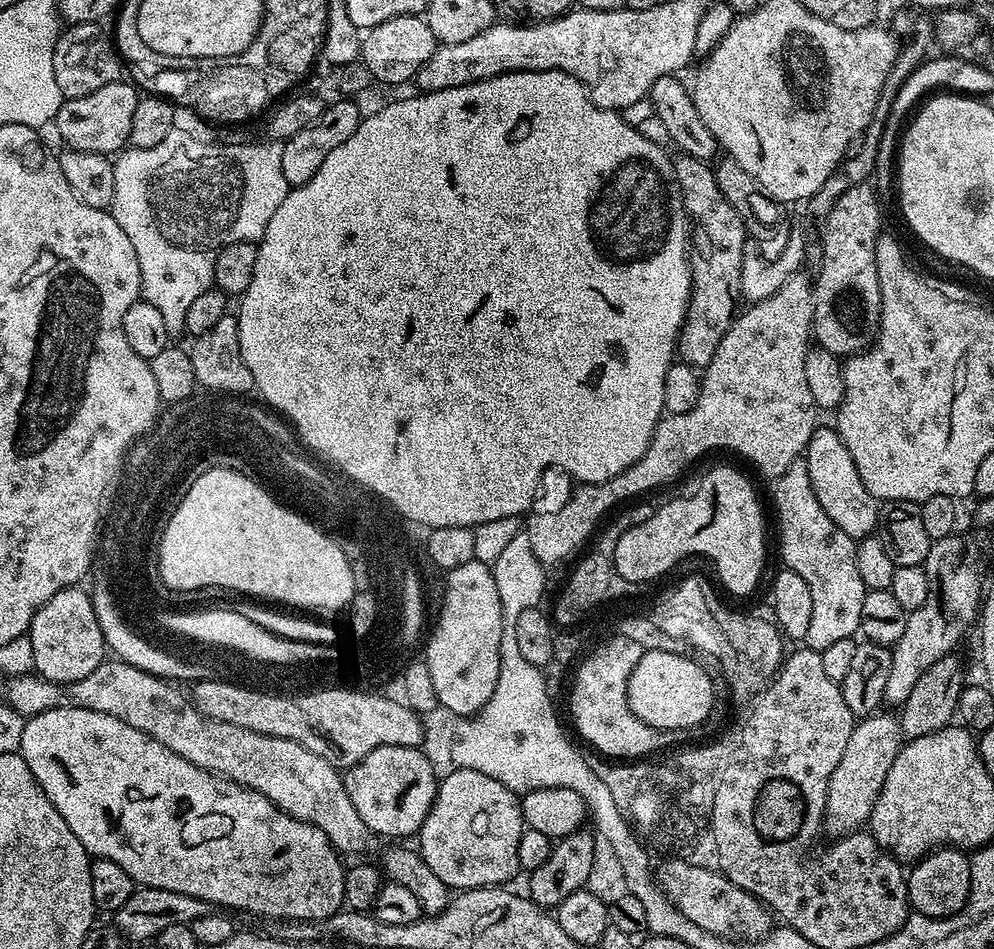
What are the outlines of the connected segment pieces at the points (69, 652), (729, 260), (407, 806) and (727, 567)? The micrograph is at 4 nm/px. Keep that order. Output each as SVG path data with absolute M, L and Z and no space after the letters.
M83 587L64 588L50 602L46 602L34 614L30 629L32 638L33 669L43 680L55 684L69 684L86 678L106 659L106 645L93 597Z
M683 154L677 157L674 160L674 171L684 211L690 221L692 269L692 296L688 300L684 325L680 328L678 356L683 363L703 370L707 368L710 358L714 358L714 350L718 350L737 311L742 262L746 255L746 233L738 210L730 206L726 198L722 198L715 171L703 160L695 160L694 157Z
M382 746L362 758L347 773L350 802L368 829L377 837L412 836L419 833L436 801L438 775L420 748Z
M712 468L696 484L689 496L680 496L669 504L657 507L650 518L640 525L621 531L616 537L610 559L612 568L626 582L636 582L643 586L648 580L664 576L679 560L687 556L701 556L712 563L720 584L732 596L748 596L760 580L764 568L764 512L760 500L752 489L752 484L736 468Z

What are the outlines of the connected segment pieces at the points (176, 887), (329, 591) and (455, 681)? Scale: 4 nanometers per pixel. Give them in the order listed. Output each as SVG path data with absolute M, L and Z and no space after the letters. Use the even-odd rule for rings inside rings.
M55 708L40 712L37 716L27 717L24 721L18 752L24 757L26 766L30 766L30 774L34 774L34 778L38 782L38 786L42 786L46 798L50 798L50 802L54 802L54 810L58 810L58 814L62 814L66 826L70 826L70 830L74 830L74 838L78 838L78 842L82 842L89 857L118 862L118 866L122 866L122 870L126 870L126 874L130 874L130 878L137 885L181 892L194 898L208 900L213 906L222 904L226 907L223 909L226 910L237 908L240 912L253 912L256 916L273 916L272 920L276 922L288 919L324 920L327 916L341 911L344 904L345 869L340 868L341 857L318 826L307 824L283 812L278 805L267 800L261 792L256 792L253 788L245 788L243 784L235 784L234 781L227 780L224 776L217 776L215 772L207 772L204 768L186 762L186 758L182 758L178 754L174 754L174 750L162 746L162 742L150 738L142 730L138 730L110 714L82 710L81 708ZM196 832L216 832L216 840L220 844L215 844L212 840L203 844L202 841L196 840Z
M211 468L208 472L201 474L194 482L194 486L190 486L186 498L182 498L180 505L172 511L172 517L164 530L164 536L160 539L159 569L163 587L176 594L192 594L196 592L195 588L233 588L236 592L245 592L244 596L248 598L261 596L264 600L277 600L277 605L280 606L285 606L289 601L295 604L309 605L343 604L349 596L351 587L350 570L344 565L344 557L336 551L336 546L328 544L318 531L309 528L295 518L294 514L280 511L279 506L273 505L270 498L264 496L260 485L240 472L228 468Z
M474 559L470 562L466 562L466 566L458 566L457 568L451 569L451 571L447 573L447 576L448 589L444 592L444 605L441 606L440 617L436 620L436 629L433 630L432 637L428 640L428 657L426 657L426 663L430 674L434 678L434 690L436 691L436 699L439 707L441 709L449 708L449 710L456 715L456 718L471 718L484 711L484 707L490 702L500 681L500 647L506 635L506 629L504 629L506 613L503 598L500 596L500 587L496 581L496 573L489 565L483 564L483 562L478 559Z

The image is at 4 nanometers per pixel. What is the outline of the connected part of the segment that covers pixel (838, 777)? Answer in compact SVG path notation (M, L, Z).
M880 715L863 717L853 727L846 742L846 750L842 750L842 758L838 758L838 766L834 766L834 774L828 779L822 809L822 828L832 838L843 838L869 823L872 807L884 785L886 774L901 750L902 737L897 717Z

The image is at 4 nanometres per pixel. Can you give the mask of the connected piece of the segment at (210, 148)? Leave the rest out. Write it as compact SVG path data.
M174 130L170 134L166 134L166 138L162 138L162 142L158 142L158 146L150 146L149 148L129 147L115 157L114 202L110 209L113 218L118 222L118 226L122 226L122 231L126 233L126 238L130 238L130 243L134 246L134 254L138 254L140 295L146 302L150 302L150 306L154 306L162 313L162 319L166 322L166 330L169 334L184 332L186 310L190 310L190 305L194 303L194 298L198 298L198 294L202 294L208 288L213 287L214 262L222 249L239 240L259 241L270 222L270 218L274 218L274 210L278 210L278 206L282 206L282 198L286 198L286 194L290 191L286 177L282 174L283 143L220 144L221 142L200 140L188 130L180 131Z

